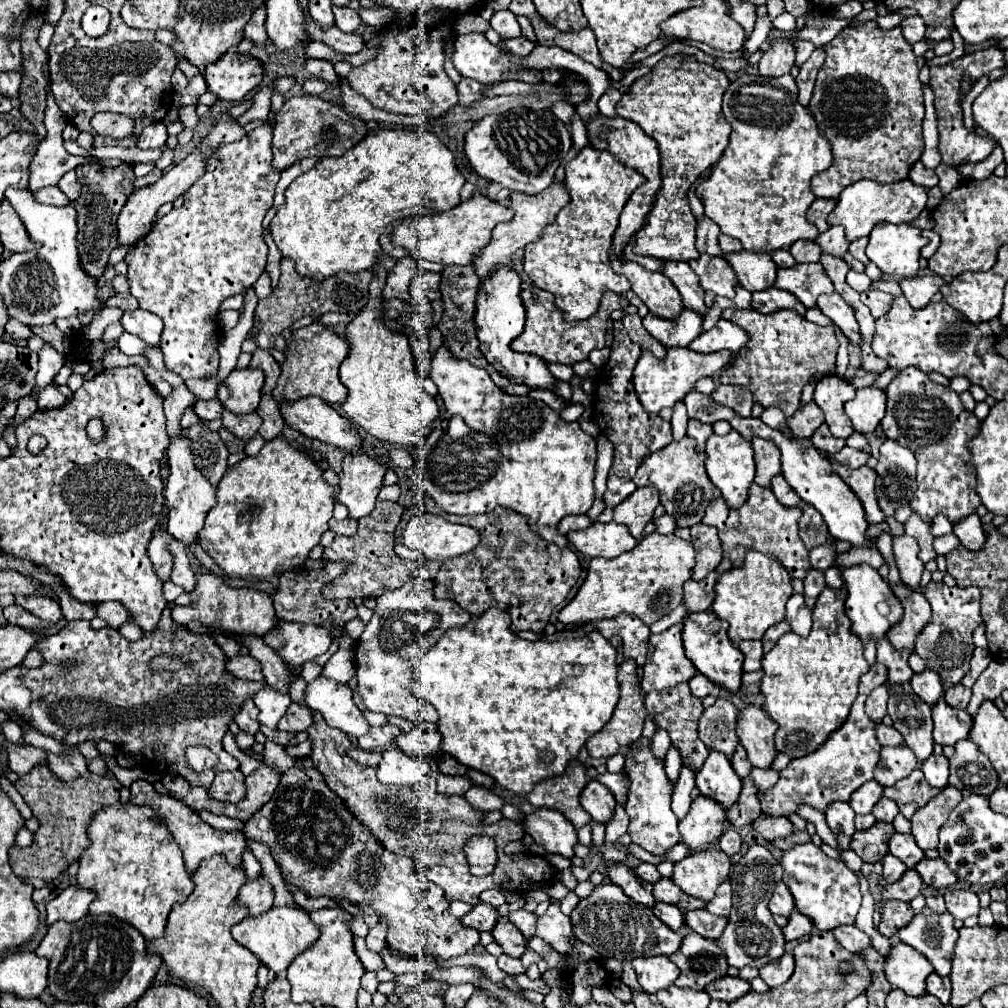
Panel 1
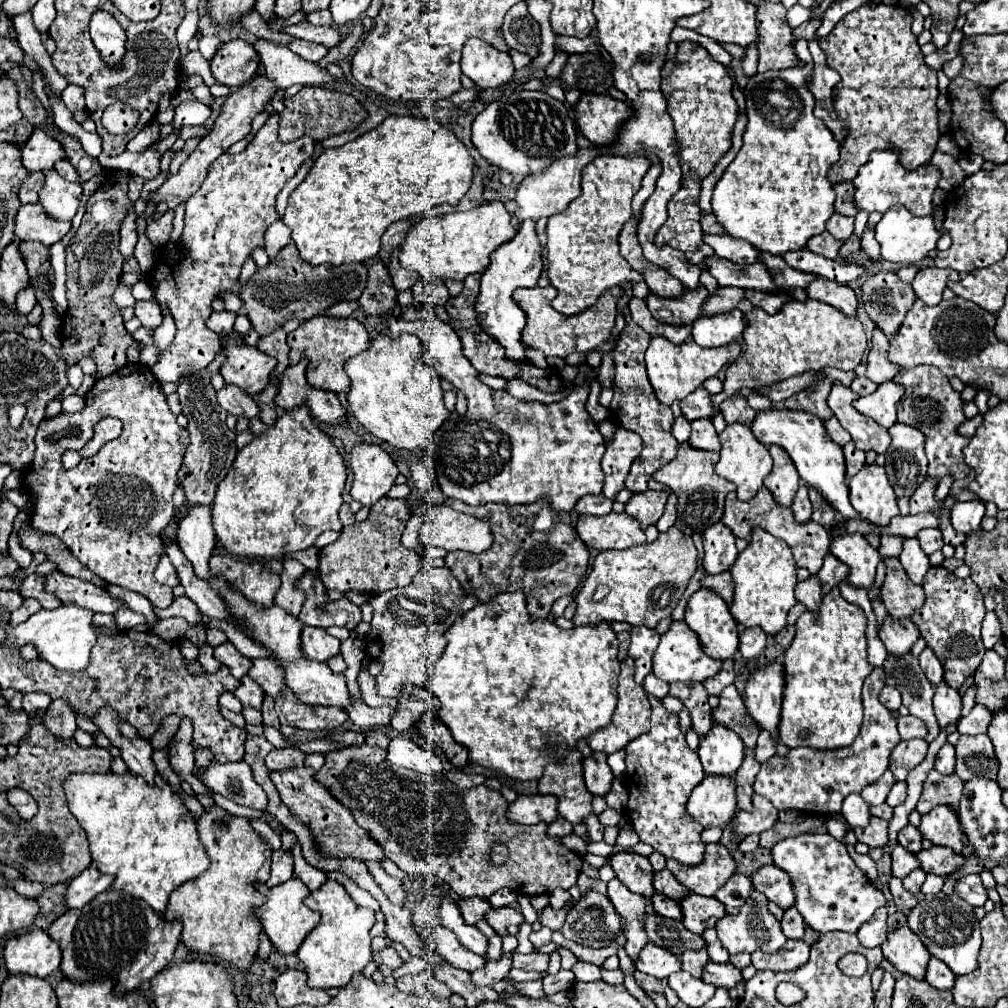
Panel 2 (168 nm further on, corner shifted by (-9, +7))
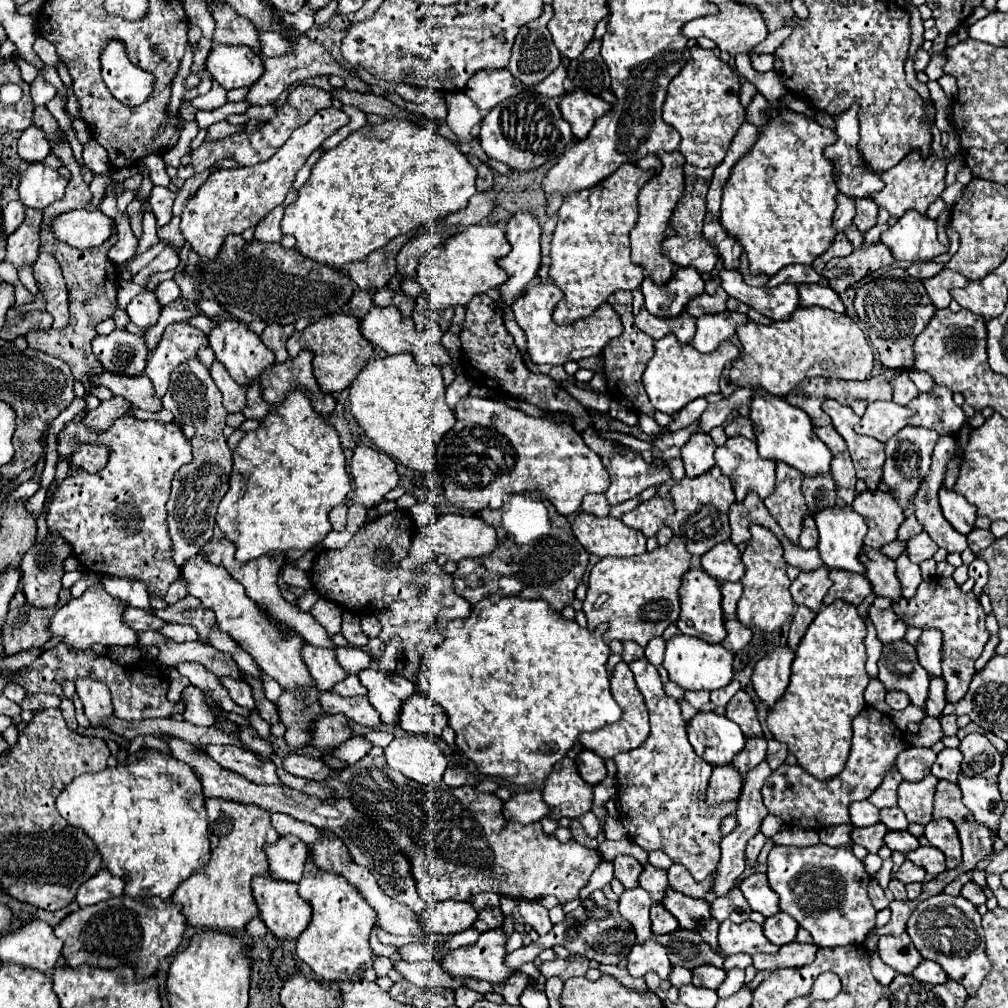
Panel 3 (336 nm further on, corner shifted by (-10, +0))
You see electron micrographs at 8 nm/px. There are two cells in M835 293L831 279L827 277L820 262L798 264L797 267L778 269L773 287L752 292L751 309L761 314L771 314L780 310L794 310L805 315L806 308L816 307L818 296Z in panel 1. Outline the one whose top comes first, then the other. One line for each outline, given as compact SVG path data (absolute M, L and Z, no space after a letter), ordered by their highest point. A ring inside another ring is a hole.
M820 262L778 269L773 287L796 296L805 309L816 307L818 296L835 293L835 287Z
M767 288L752 292L751 309L761 314L771 314L780 310L794 310L797 314L805 315L805 306L796 296L779 288Z

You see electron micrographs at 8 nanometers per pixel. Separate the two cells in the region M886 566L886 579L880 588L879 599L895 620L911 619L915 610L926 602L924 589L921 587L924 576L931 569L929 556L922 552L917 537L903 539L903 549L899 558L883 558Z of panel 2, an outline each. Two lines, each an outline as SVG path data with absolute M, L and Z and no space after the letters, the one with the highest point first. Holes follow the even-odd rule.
M917 537L903 539L903 549L899 553L899 561L912 583L921 586L931 565L929 556L922 552Z
M883 558L886 579L880 588L879 599L895 620L911 619L915 610L926 602L924 589L912 583L899 558Z

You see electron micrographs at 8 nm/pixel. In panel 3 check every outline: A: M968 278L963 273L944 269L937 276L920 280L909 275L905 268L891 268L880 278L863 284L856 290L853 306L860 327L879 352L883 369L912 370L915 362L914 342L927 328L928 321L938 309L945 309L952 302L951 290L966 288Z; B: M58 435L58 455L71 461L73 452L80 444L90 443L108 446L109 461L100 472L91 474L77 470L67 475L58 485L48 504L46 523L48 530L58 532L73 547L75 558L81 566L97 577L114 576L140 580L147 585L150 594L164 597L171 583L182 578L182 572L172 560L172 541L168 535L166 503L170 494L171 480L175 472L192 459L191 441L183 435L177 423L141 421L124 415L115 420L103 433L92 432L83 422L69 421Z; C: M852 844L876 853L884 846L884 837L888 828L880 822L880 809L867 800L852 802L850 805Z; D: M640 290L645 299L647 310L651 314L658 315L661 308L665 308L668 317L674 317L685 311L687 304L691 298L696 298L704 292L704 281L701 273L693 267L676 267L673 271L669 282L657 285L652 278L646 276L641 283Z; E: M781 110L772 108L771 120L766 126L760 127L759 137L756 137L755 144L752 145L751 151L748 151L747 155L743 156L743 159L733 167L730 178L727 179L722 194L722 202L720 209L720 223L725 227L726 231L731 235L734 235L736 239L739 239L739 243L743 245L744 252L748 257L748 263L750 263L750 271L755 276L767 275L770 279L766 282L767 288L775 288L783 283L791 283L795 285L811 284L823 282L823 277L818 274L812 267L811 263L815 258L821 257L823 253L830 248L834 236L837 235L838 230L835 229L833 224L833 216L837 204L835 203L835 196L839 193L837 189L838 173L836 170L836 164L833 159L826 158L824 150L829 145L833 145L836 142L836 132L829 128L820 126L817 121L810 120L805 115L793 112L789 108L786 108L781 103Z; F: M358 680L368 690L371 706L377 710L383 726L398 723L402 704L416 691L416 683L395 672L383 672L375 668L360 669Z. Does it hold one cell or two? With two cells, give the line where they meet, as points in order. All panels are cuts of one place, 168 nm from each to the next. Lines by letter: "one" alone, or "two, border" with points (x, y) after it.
A: two, border (922, 280), (929, 299), (937, 309)
B: one
C: two, border (879, 822), (865, 826), (852, 827)
D: one
E: two, border (810, 265), (803, 263), (786, 265), (770, 277)
F: one

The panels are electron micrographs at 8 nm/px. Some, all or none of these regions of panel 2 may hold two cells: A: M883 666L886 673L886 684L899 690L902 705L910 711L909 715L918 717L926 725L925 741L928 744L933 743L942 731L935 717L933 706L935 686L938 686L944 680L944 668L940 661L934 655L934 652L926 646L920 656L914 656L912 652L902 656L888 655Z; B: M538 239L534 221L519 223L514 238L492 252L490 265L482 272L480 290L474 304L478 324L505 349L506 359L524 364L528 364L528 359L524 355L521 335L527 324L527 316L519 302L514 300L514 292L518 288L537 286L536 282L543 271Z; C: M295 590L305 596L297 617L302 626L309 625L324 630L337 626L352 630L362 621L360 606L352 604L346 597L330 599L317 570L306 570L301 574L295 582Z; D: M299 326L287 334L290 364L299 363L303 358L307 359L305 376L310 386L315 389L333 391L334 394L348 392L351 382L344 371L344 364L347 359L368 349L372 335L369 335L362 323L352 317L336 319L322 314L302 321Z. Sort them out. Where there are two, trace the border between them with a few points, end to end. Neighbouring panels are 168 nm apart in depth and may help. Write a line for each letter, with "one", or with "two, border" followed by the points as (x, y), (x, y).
A: two, border (917, 656), (916, 658), (923, 675), (934, 686)
B: one
C: one
D: one

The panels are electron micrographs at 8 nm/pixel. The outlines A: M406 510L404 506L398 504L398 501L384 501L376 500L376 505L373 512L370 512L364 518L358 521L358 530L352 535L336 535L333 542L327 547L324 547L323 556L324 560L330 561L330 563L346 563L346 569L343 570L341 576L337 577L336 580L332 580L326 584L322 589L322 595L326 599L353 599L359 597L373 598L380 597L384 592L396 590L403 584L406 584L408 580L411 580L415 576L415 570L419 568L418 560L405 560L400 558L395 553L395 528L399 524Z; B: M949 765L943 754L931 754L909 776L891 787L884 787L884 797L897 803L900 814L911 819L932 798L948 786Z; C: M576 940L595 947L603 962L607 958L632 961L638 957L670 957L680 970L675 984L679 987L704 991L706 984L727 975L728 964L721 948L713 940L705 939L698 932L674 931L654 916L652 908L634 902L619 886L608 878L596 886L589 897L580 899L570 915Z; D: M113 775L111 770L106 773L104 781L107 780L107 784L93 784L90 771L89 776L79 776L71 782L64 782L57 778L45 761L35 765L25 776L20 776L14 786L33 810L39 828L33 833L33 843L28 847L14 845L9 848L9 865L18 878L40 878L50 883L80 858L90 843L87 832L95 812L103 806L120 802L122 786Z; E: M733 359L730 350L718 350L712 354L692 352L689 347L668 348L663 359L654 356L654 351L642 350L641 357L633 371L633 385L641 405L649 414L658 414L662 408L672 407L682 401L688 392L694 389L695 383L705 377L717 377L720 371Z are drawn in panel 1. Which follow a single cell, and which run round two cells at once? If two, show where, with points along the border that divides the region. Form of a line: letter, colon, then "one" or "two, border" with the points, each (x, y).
A: one
B: two, border (919, 766), (924, 779), (930, 785), (941, 788)
C: two, border (686, 932), (680, 946), (669, 956)
D: one
E: one

